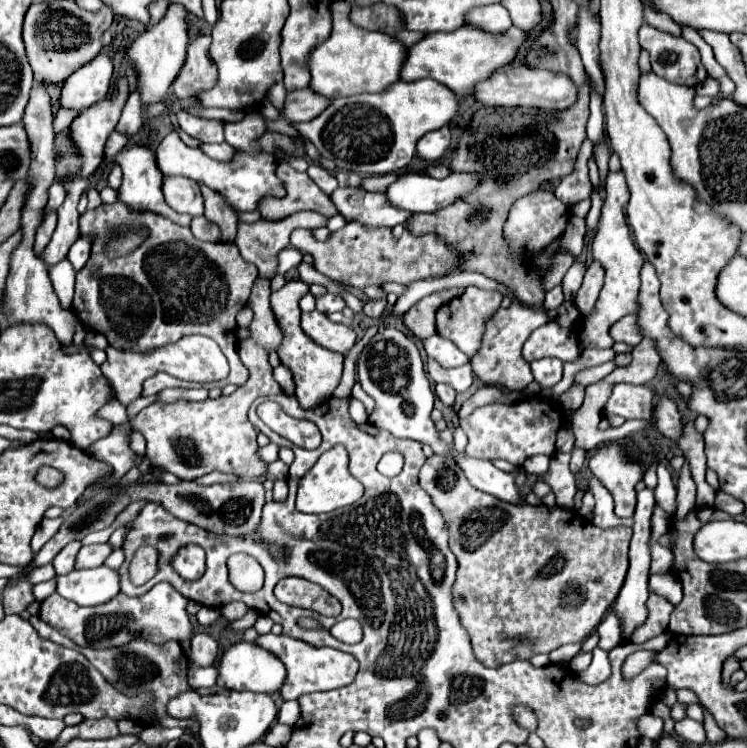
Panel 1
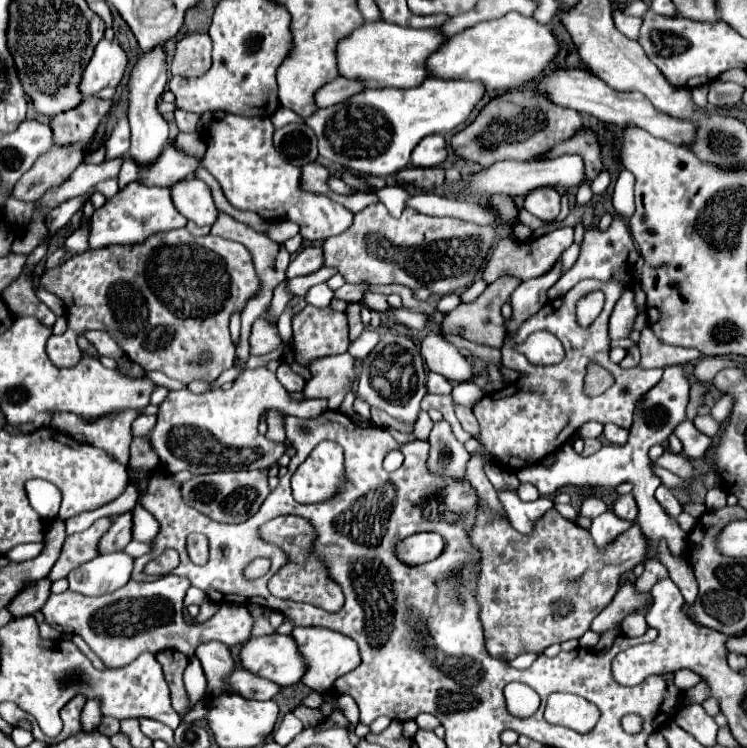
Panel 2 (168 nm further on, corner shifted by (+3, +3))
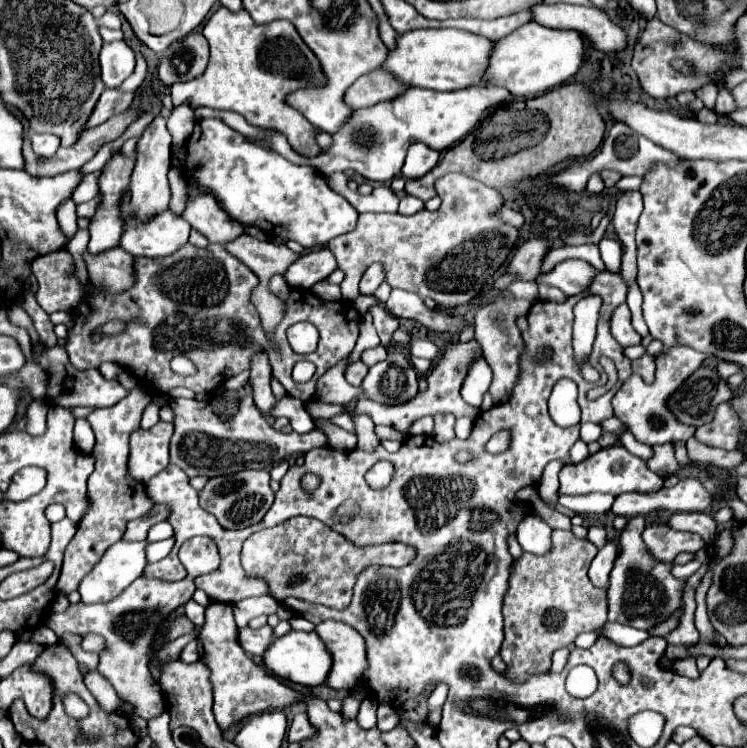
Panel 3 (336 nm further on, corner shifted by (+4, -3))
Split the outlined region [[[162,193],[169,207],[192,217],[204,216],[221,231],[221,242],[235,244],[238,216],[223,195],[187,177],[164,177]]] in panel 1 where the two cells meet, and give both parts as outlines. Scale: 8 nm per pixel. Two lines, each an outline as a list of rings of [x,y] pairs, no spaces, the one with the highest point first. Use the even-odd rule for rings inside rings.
[[[164,177],[162,193],[169,207],[192,217],[204,216],[205,206],[200,183],[187,177]]]
[[[202,184],[200,188],[205,206],[204,217],[213,224],[217,224],[221,231],[221,242],[235,244],[238,233],[238,213],[217,191]]]

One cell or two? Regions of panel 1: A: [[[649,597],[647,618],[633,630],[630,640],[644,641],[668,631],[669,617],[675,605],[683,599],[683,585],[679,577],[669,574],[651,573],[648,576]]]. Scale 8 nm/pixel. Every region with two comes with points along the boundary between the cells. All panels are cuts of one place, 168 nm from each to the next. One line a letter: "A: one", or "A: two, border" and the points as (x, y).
A: two, border (650, 593), (655, 592), (660, 596), (664, 596), (674, 605)

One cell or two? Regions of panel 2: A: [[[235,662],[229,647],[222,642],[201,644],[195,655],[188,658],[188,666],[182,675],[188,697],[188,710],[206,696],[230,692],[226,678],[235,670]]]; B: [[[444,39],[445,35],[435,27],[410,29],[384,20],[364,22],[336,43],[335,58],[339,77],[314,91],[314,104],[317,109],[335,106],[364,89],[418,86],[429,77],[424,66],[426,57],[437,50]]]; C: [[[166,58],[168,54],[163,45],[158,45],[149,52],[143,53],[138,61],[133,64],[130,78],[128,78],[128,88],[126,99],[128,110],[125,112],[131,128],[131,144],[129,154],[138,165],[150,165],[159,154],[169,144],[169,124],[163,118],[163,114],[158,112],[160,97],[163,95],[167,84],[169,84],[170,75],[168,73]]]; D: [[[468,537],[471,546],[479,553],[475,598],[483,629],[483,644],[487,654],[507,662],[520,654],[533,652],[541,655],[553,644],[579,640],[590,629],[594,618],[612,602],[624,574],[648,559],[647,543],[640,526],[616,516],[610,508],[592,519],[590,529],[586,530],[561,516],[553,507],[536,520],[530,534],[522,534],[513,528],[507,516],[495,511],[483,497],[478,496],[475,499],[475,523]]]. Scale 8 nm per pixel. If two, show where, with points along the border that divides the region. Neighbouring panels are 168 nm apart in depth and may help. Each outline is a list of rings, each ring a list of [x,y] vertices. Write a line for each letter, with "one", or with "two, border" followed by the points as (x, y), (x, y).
A: two, border (195, 655), (207, 682), (207, 695)
B: two, border (339, 77), (355, 80), (365, 88)
C: one
D: two, border (634, 522), (605, 546), (598, 546), (591, 538), (589, 530)

